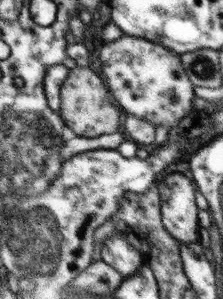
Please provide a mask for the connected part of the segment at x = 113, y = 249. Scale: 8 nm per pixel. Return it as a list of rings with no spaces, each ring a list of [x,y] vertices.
[[[123,235],[107,238],[100,251],[102,261],[113,267],[118,272],[119,279],[122,280],[136,275],[144,263],[140,252],[132,247]]]

